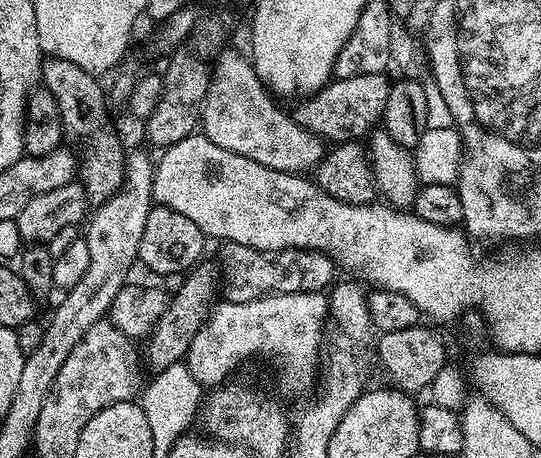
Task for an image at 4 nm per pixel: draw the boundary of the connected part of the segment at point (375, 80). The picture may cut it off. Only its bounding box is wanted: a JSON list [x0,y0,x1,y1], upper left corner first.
[290,72,391,142]

